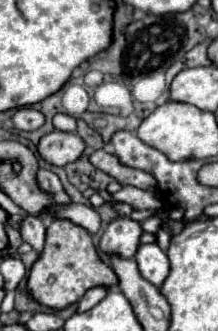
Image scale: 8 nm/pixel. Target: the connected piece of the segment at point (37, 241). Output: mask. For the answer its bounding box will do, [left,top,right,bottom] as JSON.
[20,215,46,253]

